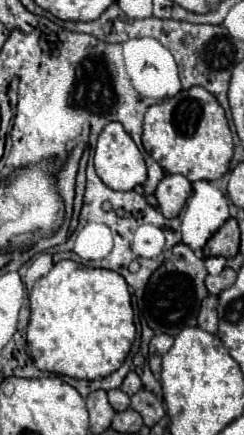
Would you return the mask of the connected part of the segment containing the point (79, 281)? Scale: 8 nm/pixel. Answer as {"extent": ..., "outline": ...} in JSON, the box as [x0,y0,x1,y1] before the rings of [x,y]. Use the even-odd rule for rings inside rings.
{"extent":[28,260,136,380],"outline":[[[60,260],[54,268],[40,278],[30,292],[30,324],[28,324],[28,350],[34,360],[34,366],[44,372],[54,372],[70,378],[82,380],[100,380],[116,372],[136,336],[134,312],[130,302],[130,292],[126,280],[114,272],[104,268],[88,268],[74,260]]]}

